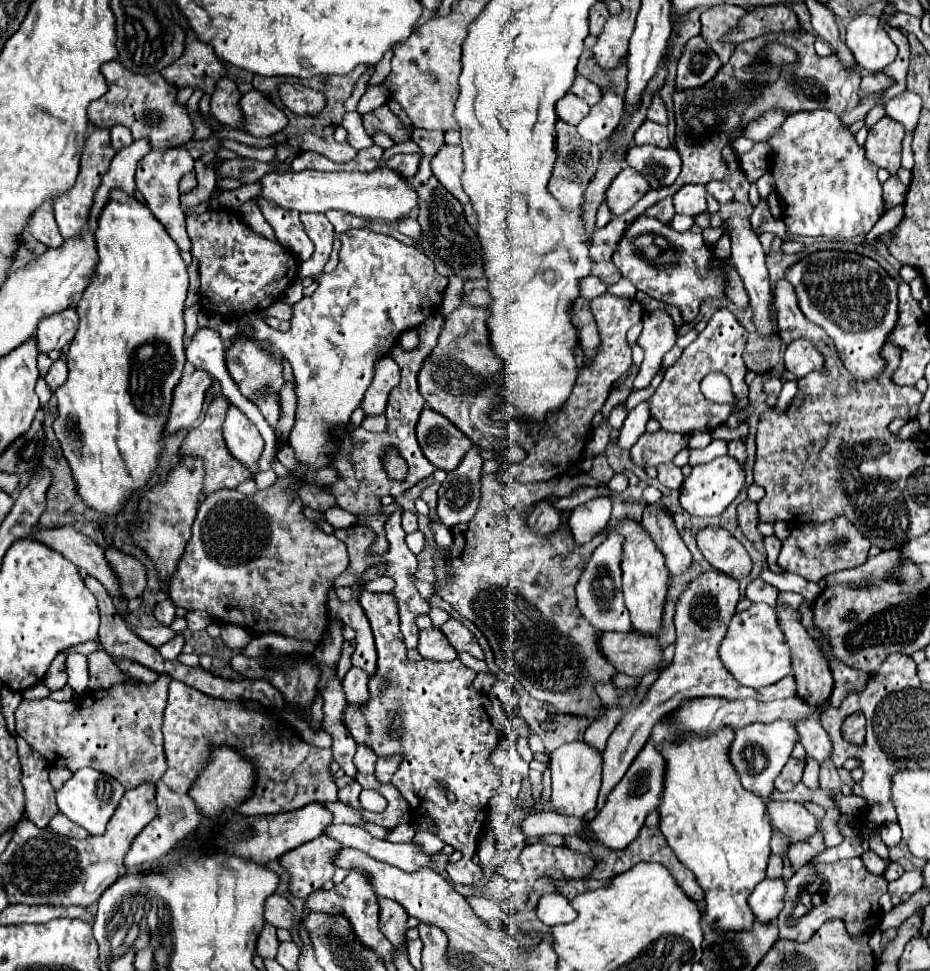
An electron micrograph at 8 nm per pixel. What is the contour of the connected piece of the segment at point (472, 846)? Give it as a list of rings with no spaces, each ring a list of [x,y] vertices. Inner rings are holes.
[[[363,591],[359,603],[365,609],[365,615],[375,635],[377,671],[369,679],[369,703],[365,705],[365,709],[363,705],[347,703],[343,723],[353,735],[355,743],[371,747],[377,753],[377,757],[393,757],[393,755],[401,757],[401,763],[393,775],[393,785],[409,803],[411,817],[429,819],[433,823],[435,835],[463,853],[459,865],[447,865],[449,879],[457,885],[477,885],[483,879],[483,871],[479,865],[471,861],[471,857],[475,855],[477,839],[483,833],[483,825],[487,819],[487,811],[485,811],[487,803],[493,795],[499,793],[501,787],[499,781],[501,773],[489,761],[489,755],[497,745],[497,729],[493,733],[491,715],[489,715],[491,701],[487,695],[473,689],[473,679],[477,677],[477,673],[467,669],[461,661],[453,661],[453,663],[435,663],[427,659],[419,663],[409,661],[403,635],[397,625],[399,623],[397,605],[393,595]],[[437,779],[445,781],[447,791],[453,791],[457,795],[457,805],[451,805],[445,799],[445,791],[437,787]]]

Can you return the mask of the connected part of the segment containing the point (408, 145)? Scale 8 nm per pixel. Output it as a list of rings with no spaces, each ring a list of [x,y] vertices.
[[[409,140],[401,144],[394,144],[393,147],[385,150],[383,157],[380,161],[379,167],[381,167],[382,165],[385,165],[385,161],[389,157],[399,153],[415,153],[422,156],[421,150],[417,146],[417,144],[412,140]]]

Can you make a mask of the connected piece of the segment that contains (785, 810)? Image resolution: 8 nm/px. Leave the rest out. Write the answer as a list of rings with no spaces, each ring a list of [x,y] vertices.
[[[797,801],[767,803],[767,815],[779,831],[785,831],[795,841],[805,841],[817,831],[815,817]]]

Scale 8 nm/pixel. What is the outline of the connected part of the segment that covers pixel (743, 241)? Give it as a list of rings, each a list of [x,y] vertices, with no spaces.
[[[733,215],[733,217],[725,219],[725,223],[723,223],[723,235],[729,235],[729,239],[731,239],[731,249],[733,249],[731,261],[735,263],[739,275],[743,277],[745,289],[747,289],[747,293],[749,293],[751,307],[753,307],[753,311],[755,311],[755,325],[757,325],[757,331],[763,333],[763,335],[775,333],[775,323],[773,323],[771,311],[769,311],[771,285],[769,285],[769,273],[767,273],[767,267],[765,267],[765,251],[763,251],[763,247],[761,247],[761,243],[759,243],[759,237],[757,237],[755,231],[751,229],[749,217]]]

